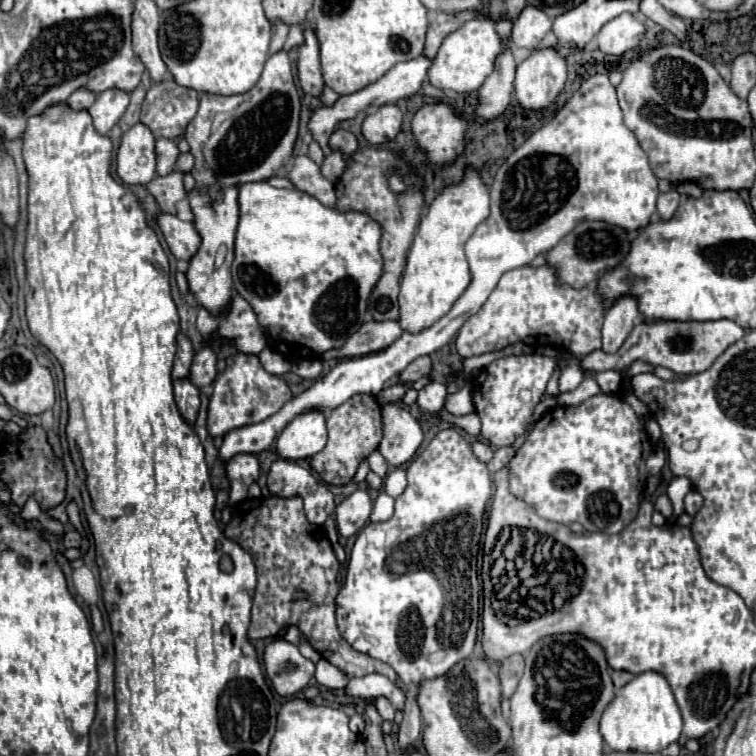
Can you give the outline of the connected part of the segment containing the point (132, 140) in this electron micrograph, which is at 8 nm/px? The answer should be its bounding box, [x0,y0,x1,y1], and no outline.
[117,123,155,185]

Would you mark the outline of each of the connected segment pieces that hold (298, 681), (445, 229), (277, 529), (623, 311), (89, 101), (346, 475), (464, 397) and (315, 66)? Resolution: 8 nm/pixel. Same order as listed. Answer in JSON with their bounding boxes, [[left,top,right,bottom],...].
[[263,627,315,697],[399,165,489,333],[225,497,397,681],[603,295,639,353],[67,89,97,109],[311,395,383,485],[445,383,475,415],[297,29,325,97]]

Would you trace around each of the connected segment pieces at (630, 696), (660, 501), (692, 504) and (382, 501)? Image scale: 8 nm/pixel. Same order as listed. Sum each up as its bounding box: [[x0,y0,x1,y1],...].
[[601,671,683,753],[655,495,673,519],[685,491,703,515],[371,491,395,521]]

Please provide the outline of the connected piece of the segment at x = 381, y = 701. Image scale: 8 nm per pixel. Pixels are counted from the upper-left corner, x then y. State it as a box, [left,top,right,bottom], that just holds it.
[373,697,395,719]

